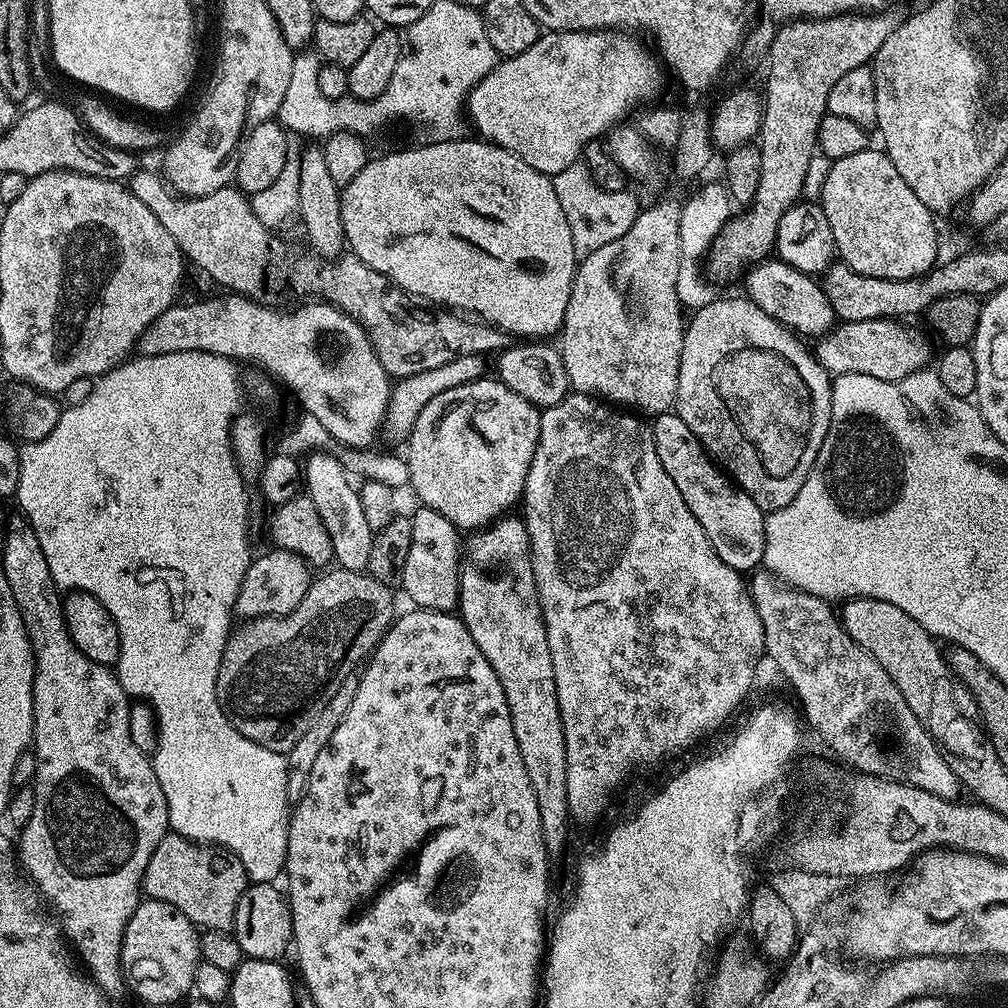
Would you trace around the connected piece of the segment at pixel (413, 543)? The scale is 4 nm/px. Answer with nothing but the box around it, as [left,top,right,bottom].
[402,506,461,612]

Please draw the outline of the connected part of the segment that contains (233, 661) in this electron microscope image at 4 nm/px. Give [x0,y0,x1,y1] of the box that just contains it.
[218,566,394,754]

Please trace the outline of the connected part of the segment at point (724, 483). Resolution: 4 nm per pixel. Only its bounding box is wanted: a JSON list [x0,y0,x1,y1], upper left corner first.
[650,411,766,574]

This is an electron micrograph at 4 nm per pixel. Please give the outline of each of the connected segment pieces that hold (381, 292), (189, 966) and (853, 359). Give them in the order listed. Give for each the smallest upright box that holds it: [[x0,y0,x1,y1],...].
[[296,254,514,377],[120,899,201,1004],[814,320,932,380]]

